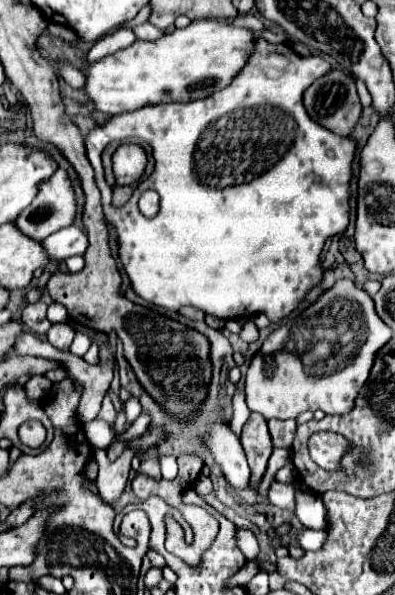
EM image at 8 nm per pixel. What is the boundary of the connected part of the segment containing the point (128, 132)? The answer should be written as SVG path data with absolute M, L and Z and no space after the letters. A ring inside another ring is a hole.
M258 39L258 41L254 43L252 53L250 53L250 61L246 61L246 65L242 67L242 73L238 73L238 77L234 77L234 81L232 81L226 89L222 89L222 91L218 91L218 93L214 93L214 95L210 95L210 97L206 97L206 99L198 99L198 101L190 101L190 103L158 103L158 105L146 105L146 107L136 109L136 111L130 111L130 113L114 115L114 117L110 117L104 125L94 127L94 129L92 129L92 131L84 137L86 157L90 159L92 167L94 167L94 173L96 173L96 183L98 183L98 185L104 185L102 151L104 151L106 143L116 141L116 139L128 139L128 137L132 137L132 135L134 135L134 137L138 137L138 139L148 141L148 143L152 145L152 149L154 149L154 159L156 159L154 173L152 173L148 179L139 182L137 188L133 191L130 201L128 201L128 205L124 205L124 207L112 207L112 205L110 205L110 197L102 197L104 219L106 219L106 223L114 225L114 229L116 229L116 233L118 233L118 257L120 257L120 261L122 261L122 265L124 265L124 269L126 269L126 273L128 273L128 277L130 277L132 289L134 289L134 293L136 293L138 297L142 297L144 301L148 301L148 303L152 303L152 305L156 305L156 307L168 309L168 311L172 311L172 313L176 313L176 311L180 311L182 307L190 305L190 307L194 307L194 309L204 311L206 315L214 315L214 317L218 317L218 319L226 319L226 321L230 321L230 319L242 319L242 317L254 317L256 313L266 313L266 315L268 315L268 319L270 319L272 323L278 323L278 321L282 321L286 315L290 315L294 309L298 309L298 305L306 299L306 295L308 295L308 291L310 291L310 289L314 289L316 285L320 285L320 281L322 281L320 251L322 251L322 247L324 247L324 241L326 241L328 237L340 235L340 233L348 227L348 211L350 211L350 207L348 207L348 189L350 189L350 185L348 185L348 183L350 183L350 177L352 177L352 169L350 169L350 165L352 165L352 159L354 159L354 149L356 149L356 143L354 143L352 139L348 139L348 137L338 137L338 135L330 133L328 129L320 127L318 123L314 123L314 121L308 117L308 113L306 113L306 109L304 109L304 105L302 105L302 93L304 93L304 89L306 89L310 83L314 83L318 77L322 77L324 73L328 73L328 71L330 71L330 63L328 63L326 59L322 59L322 57L316 57L316 55L312 55L312 57L300 57L298 53L294 53L294 51L292 51L290 47L286 47L286 45L274 45L274 43L268 43L266 39ZM146 189L154 189L154 191L160 195L160 211L156 213L156 217L150 217L150 219L148 219L148 217L144 217L144 215L140 213L140 209L138 209L139 198L141 194L146 191Z

